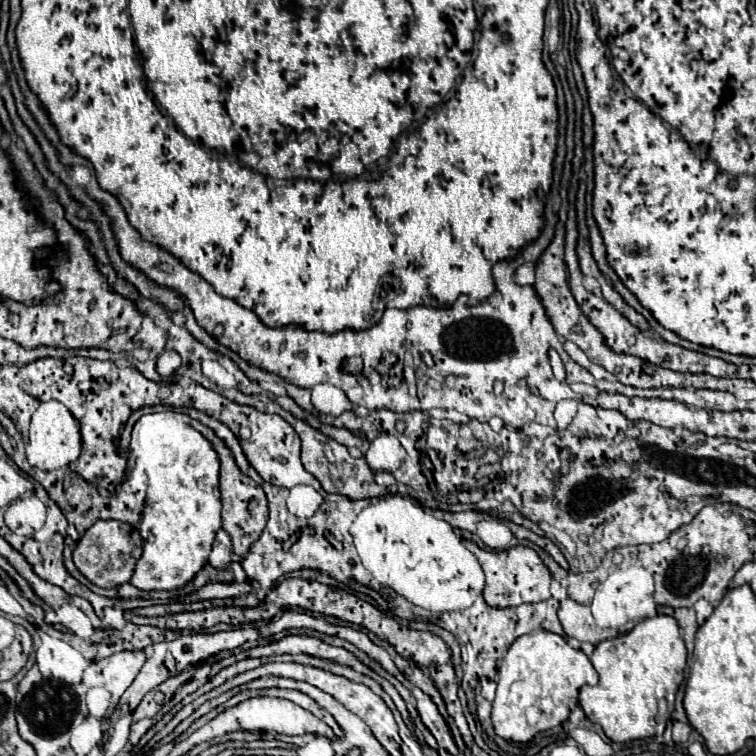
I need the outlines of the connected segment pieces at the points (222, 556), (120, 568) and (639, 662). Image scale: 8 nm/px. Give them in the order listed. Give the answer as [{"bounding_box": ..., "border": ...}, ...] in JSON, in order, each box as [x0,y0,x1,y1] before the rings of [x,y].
[{"bounding_box":[209,530,233,570],"border":[[[219,530],[213,542],[213,550],[209,556],[209,564],[217,570],[225,570],[233,560],[233,546],[231,546],[231,538],[225,530]]]},{"bounding_box":[73,520,143,588],"border":[[[99,520],[77,542],[73,562],[79,568],[79,572],[93,584],[101,588],[117,588],[131,580],[135,562],[141,556],[141,552],[143,552],[143,540],[135,526],[117,520]]]},{"bounding_box":[579,614,687,742],"border":[[[659,614],[655,618],[639,622],[629,634],[599,642],[595,646],[595,652],[591,654],[591,664],[599,674],[599,682],[597,686],[583,686],[579,690],[579,704],[585,716],[593,724],[599,724],[609,740],[631,742],[664,733],[675,704],[675,694],[685,678],[685,664],[687,664],[687,650],[675,618]]]}]

